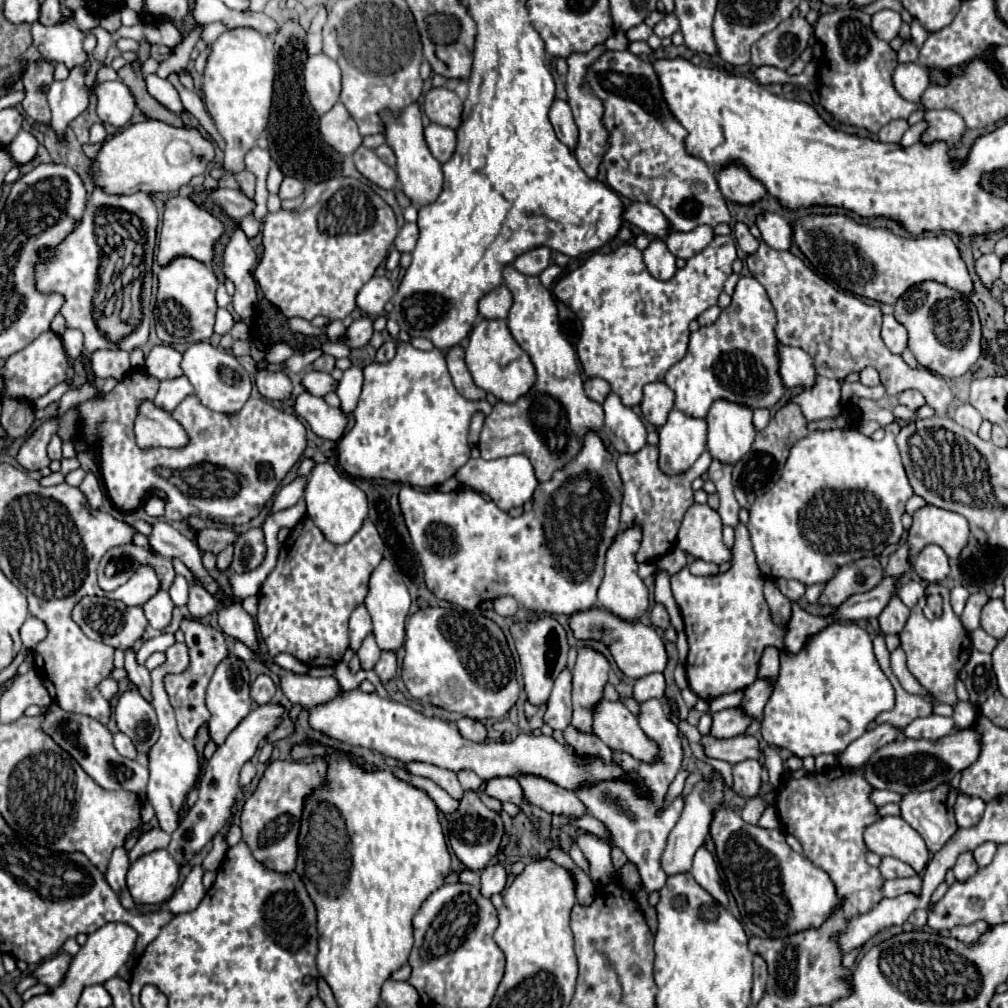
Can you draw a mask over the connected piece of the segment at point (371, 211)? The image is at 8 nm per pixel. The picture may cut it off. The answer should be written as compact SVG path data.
M340 176L340 178L330 178L328 182L320 182L316 184L314 188L326 188L318 202L310 208L304 208L304 210L280 210L276 214L268 214L266 220L264 220L264 226L262 226L262 246L264 246L264 254L262 254L262 260L260 264L254 268L252 276L256 280L256 284L260 286L262 294L266 296L266 300L270 300L286 318L304 318L304 320L312 320L316 316L326 316L328 320L344 320L348 318L354 310L356 310L356 294L358 290L374 276L374 270L386 260L388 256L388 250L396 238L396 232L398 232L398 224L396 224L396 216L392 212L392 208L364 182L356 180L356 178L346 178L346 176Z

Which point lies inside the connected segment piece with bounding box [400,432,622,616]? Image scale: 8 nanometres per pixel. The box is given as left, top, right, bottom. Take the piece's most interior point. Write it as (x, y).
(551, 559)

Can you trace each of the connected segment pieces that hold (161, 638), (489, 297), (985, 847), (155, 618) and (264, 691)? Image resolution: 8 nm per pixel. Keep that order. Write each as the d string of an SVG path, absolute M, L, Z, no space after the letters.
M162 633L159 636L152 638L152 640L148 640L148 642L144 642L142 648L140 648L140 652L136 654L136 662L138 662L140 666L144 666L146 658L148 658L152 652L165 652L175 642L176 639L174 634L170 633Z
M504 284L494 288L490 294L486 294L480 300L482 318L506 318L510 308L512 308L512 294Z
M994 842L980 844L972 854L974 854L976 864L978 864L980 868L984 868L984 866L988 866L988 864L992 862L992 858L994 858L994 854L996 854L996 844L994 844Z
M160 590L154 598L150 598L142 608L144 608L148 622L156 624L156 630L164 630L172 620L174 604L172 604L168 592L164 592L164 590Z
M266 674L258 676L258 678L252 682L252 688L250 688L250 696L252 696L252 700L254 700L256 704L268 704L268 702L272 700L274 692L276 692L276 684L274 684L272 678L266 676Z

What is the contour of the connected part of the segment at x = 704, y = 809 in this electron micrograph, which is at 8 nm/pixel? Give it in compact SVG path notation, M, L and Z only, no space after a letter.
M712 774L704 780L700 780L692 794L686 798L686 804L684 804L684 810L682 810L682 816L678 820L678 824L674 826L674 830L670 832L668 836L668 844L666 844L666 850L662 854L662 868L668 876L672 874L684 874L684 872L690 872L692 868L692 858L696 854L696 850L704 844L704 838L708 836L708 830L710 830L710 822L712 822L712 814L714 810L718 808L718 804L722 804L722 778L720 774Z

